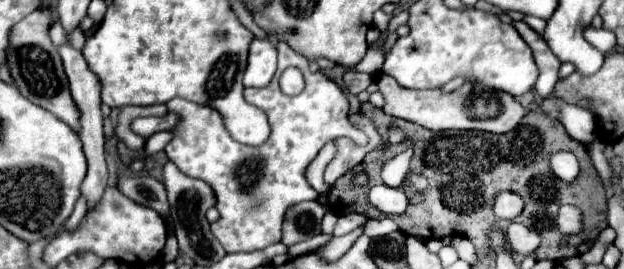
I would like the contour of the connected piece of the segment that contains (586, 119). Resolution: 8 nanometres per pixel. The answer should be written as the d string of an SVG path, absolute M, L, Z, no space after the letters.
M559 106L561 108L561 124L577 142L593 142L595 138L595 118L585 108L575 106Z

